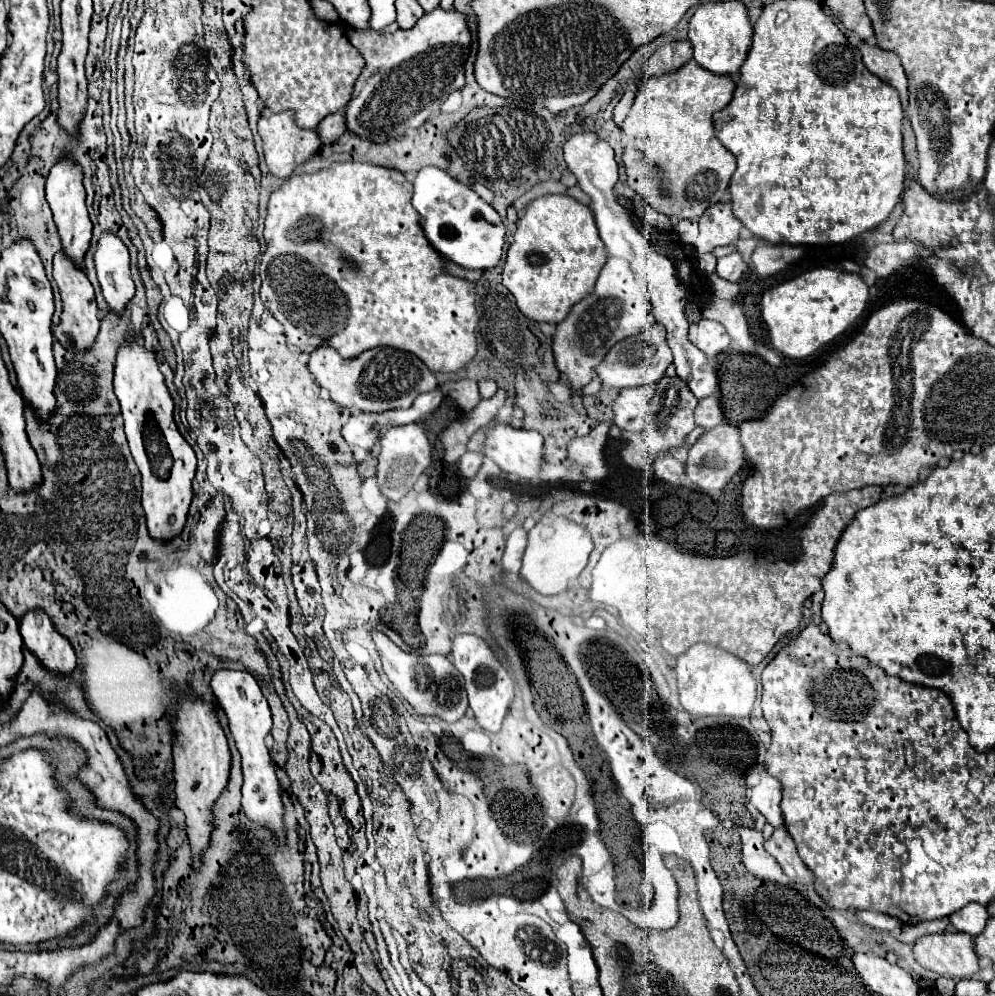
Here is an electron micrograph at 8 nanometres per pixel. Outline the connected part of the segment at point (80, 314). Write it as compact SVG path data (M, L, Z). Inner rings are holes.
M59 251L53 261L53 279L59 285L61 301L63 301L63 313L59 325L53 329L55 339L67 349L67 351L89 351L95 343L95 337L99 333L99 319L97 319L97 303L93 287L87 279L87 275L81 269L75 269L73 263Z

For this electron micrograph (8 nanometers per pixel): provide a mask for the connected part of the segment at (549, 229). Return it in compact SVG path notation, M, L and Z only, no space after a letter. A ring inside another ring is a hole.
M545 195L531 201L517 221L517 231L513 235L513 243L507 249L503 267L503 285L513 293L519 311L527 319L537 323L561 323L575 303L591 295L605 261L607 251L599 239L591 209L569 195Z

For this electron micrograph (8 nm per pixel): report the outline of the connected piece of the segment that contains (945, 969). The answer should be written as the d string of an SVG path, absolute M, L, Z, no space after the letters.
M945 931L945 933L935 933L935 935L919 937L913 943L913 955L915 955L915 961L921 967L925 967L929 971L935 971L939 975L949 973L953 977L967 979L967 977L971 977L973 973L979 971L979 957L973 951L971 937L967 933L961 933L961 931Z

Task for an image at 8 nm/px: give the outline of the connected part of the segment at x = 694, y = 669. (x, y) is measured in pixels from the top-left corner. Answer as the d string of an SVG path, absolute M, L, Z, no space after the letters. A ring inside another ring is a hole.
M707 643L691 645L683 655L677 657L675 665L677 685L681 705L693 717L709 715L729 715L729 717L749 717L755 703L755 679L747 663L739 657Z

